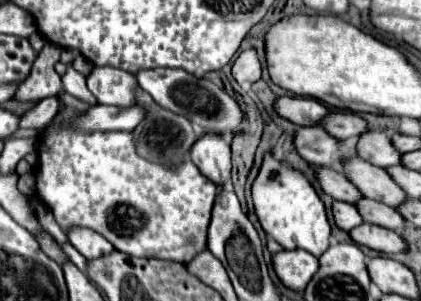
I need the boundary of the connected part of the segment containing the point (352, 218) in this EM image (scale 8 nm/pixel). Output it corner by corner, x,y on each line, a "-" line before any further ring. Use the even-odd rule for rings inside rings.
333,202
333,220
341,230
351,230
363,222
357,208
347,202

